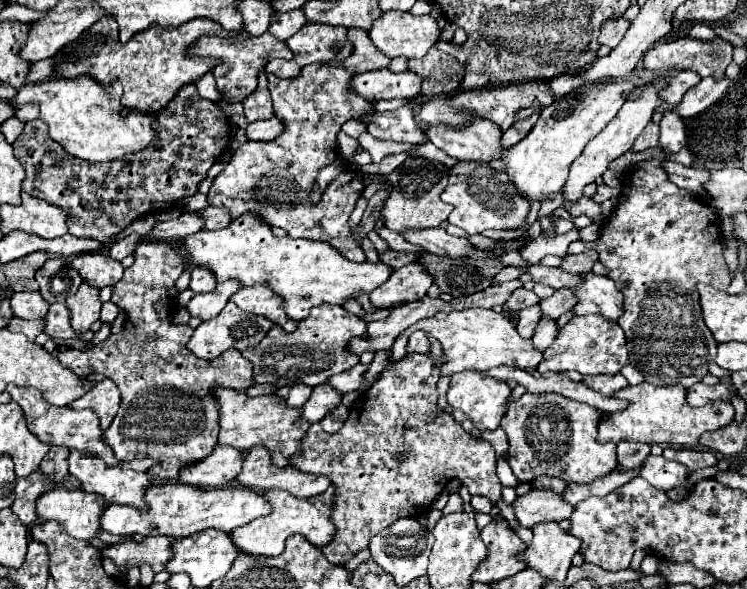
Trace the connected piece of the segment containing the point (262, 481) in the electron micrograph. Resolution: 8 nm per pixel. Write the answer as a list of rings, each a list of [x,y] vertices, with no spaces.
[[[251,447],[235,481],[247,489],[253,489],[255,493],[283,489],[289,491],[293,497],[313,497],[323,493],[331,485],[331,481],[323,475],[303,473],[291,465],[275,467],[265,447]]]

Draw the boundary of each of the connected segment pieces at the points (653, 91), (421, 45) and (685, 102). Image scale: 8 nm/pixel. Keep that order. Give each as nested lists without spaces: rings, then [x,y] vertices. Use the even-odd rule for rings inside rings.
[[[655,79],[655,85],[653,87],[645,87],[645,91],[641,93],[641,97],[637,101],[627,101],[621,111],[617,113],[617,117],[601,131],[601,135],[597,135],[583,151],[583,155],[579,155],[573,165],[571,165],[571,171],[569,171],[569,177],[563,185],[563,199],[565,203],[575,203],[583,197],[583,189],[585,185],[589,183],[595,183],[595,179],[599,179],[605,171],[607,171],[607,165],[611,161],[615,161],[617,157],[621,157],[623,153],[627,153],[631,147],[633,147],[633,141],[639,137],[639,133],[645,129],[645,125],[651,121],[651,115],[655,111],[657,105],[661,105],[661,99],[657,97],[657,91],[661,89],[661,79]]]
[[[387,11],[369,29],[369,37],[373,45],[391,59],[401,55],[407,59],[421,59],[431,49],[431,45],[439,39],[439,35],[441,35],[439,23],[431,15],[415,17],[409,11]]]
[[[709,77],[701,79],[701,83],[697,83],[695,87],[691,87],[683,99],[675,105],[675,113],[681,117],[681,119],[687,119],[687,117],[695,117],[699,115],[701,111],[705,111],[709,105],[717,103],[717,99],[721,99],[721,95],[727,91],[729,87],[729,79],[721,79],[721,81],[713,81]]]

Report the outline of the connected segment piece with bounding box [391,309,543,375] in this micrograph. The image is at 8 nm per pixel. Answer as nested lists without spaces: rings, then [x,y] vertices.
[[[463,309],[463,311],[451,311],[451,313],[437,313],[431,319],[423,319],[408,327],[397,337],[391,348],[395,361],[399,361],[406,355],[408,344],[406,339],[417,330],[433,335],[443,345],[445,357],[449,361],[441,365],[441,375],[453,375],[465,369],[487,371],[497,365],[531,369],[531,367],[537,367],[539,361],[543,359],[543,353],[537,351],[529,339],[521,339],[517,335],[515,325],[501,313],[495,313],[493,309]]]

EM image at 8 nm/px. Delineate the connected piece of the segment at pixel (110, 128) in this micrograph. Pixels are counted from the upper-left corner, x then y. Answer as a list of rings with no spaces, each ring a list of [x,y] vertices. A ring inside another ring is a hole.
[[[47,79],[41,83],[23,85],[11,105],[17,107],[27,101],[39,103],[39,119],[49,125],[49,135],[61,143],[65,151],[89,161],[113,161],[121,159],[123,155],[147,149],[149,143],[157,137],[153,129],[155,115],[131,111],[127,119],[121,117],[122,94],[120,81],[113,81],[109,89],[105,89],[93,79]]]

